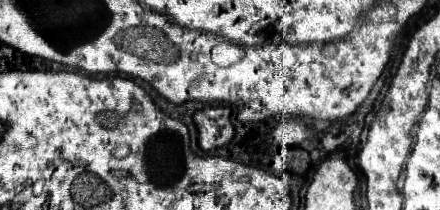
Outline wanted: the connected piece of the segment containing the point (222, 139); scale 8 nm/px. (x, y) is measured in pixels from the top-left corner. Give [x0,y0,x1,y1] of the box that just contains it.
[194,105,234,151]

